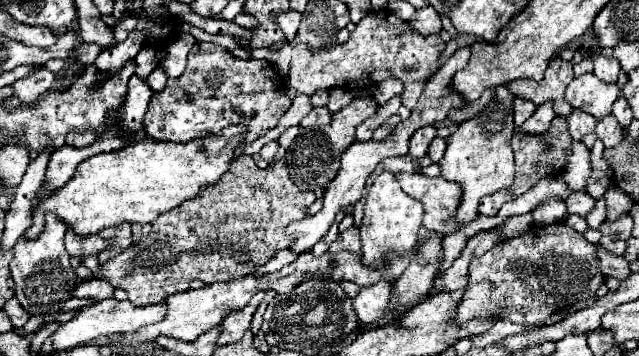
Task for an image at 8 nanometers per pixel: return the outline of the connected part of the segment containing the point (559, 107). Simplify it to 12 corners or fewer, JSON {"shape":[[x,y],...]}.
{"shape":[[554,57],[542,81],[516,79],[508,89],[536,105],[554,103],[568,117],[564,87],[574,79],[572,63]]}

